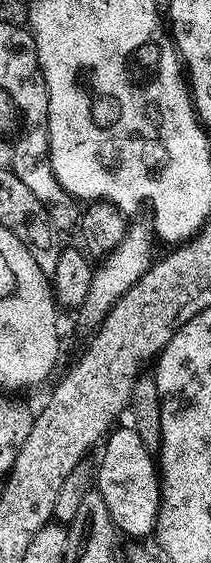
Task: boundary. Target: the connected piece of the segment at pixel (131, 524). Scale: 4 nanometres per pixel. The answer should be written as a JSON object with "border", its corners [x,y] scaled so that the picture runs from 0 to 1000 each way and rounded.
{"border":[[[555,758],[493,778],[479,821],[450,826],[450,867],[488,879],[536,934],[611,957],[687,957],[744,936],[763,899],[763,849],[730,806],[697,801],[630,758]]]}

